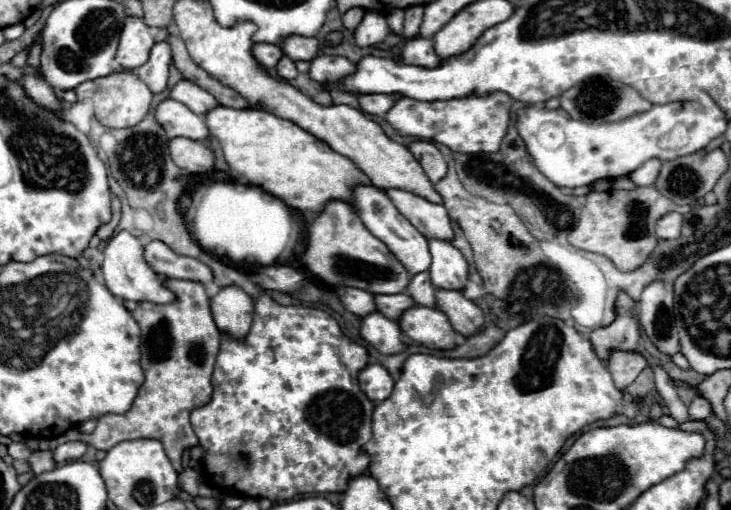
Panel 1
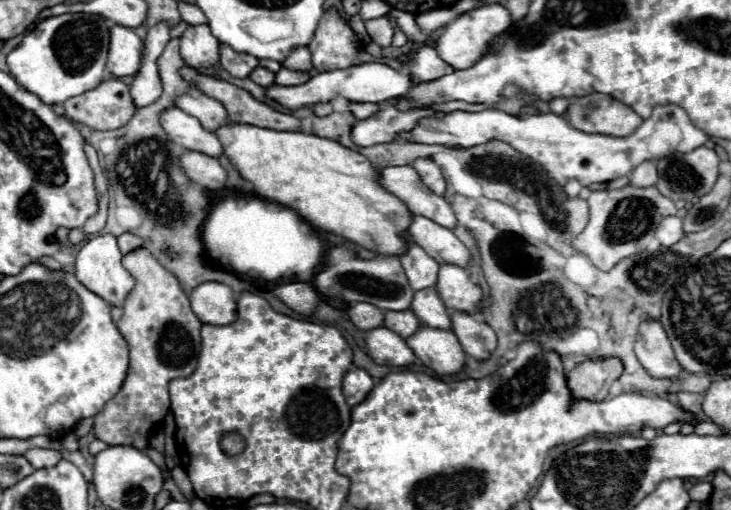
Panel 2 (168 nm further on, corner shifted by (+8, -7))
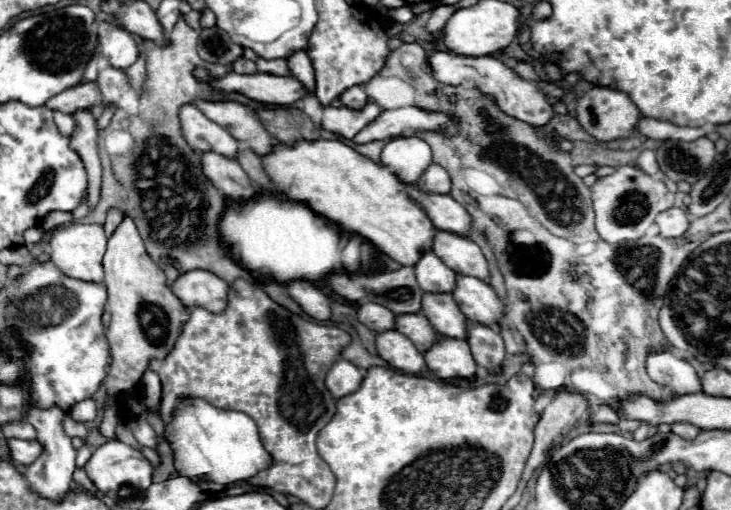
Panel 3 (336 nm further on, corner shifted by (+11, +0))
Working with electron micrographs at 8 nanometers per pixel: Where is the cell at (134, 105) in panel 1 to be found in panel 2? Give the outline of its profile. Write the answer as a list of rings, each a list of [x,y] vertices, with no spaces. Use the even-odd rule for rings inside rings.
[[[120,79],[102,81],[96,89],[64,101],[66,117],[94,131],[124,127],[136,113],[130,87]]]

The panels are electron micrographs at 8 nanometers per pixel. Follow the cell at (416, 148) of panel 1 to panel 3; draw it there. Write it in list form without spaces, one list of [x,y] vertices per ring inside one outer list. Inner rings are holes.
[[[431,164],[421,180],[417,182],[417,188],[427,194],[449,194],[451,192],[451,178],[445,168],[439,164]]]

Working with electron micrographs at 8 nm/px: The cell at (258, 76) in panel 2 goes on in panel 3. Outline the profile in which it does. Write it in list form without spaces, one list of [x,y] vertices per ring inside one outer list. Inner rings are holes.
[[[237,58],[233,64],[231,64],[231,68],[237,72],[237,74],[255,74],[257,72],[257,66],[255,66],[255,62],[251,62],[251,60],[247,60],[247,58]]]

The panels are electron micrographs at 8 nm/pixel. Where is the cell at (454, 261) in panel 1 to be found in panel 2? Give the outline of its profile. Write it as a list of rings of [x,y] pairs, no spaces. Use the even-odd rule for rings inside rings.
[[[440,265],[436,293],[444,301],[444,305],[452,311],[478,311],[478,303],[482,299],[482,289],[474,285],[468,273],[456,265]]]

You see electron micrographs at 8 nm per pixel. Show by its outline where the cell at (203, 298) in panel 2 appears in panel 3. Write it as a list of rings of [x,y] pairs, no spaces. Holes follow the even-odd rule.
[[[189,270],[171,284],[171,290],[185,306],[201,306],[213,314],[219,314],[227,306],[229,284],[219,280],[213,272]]]

